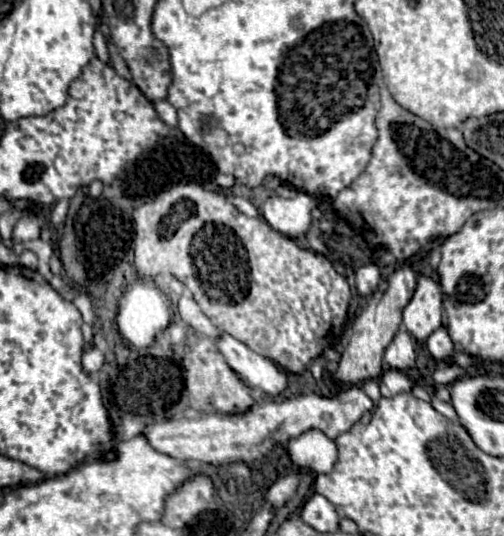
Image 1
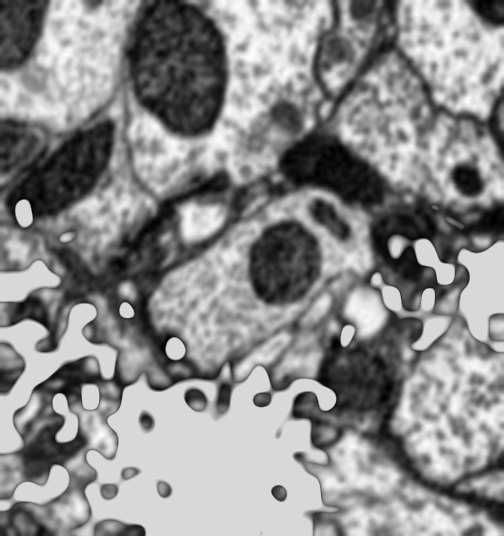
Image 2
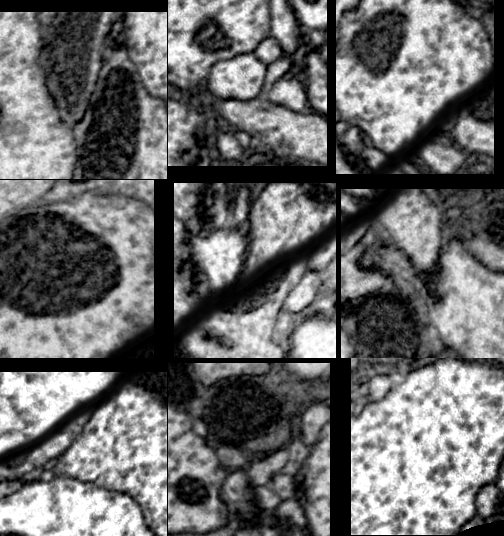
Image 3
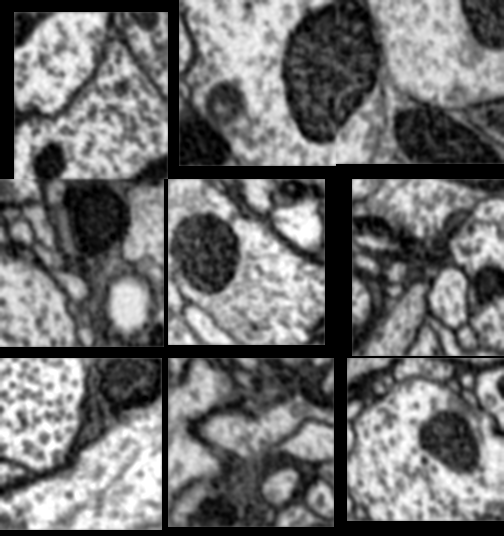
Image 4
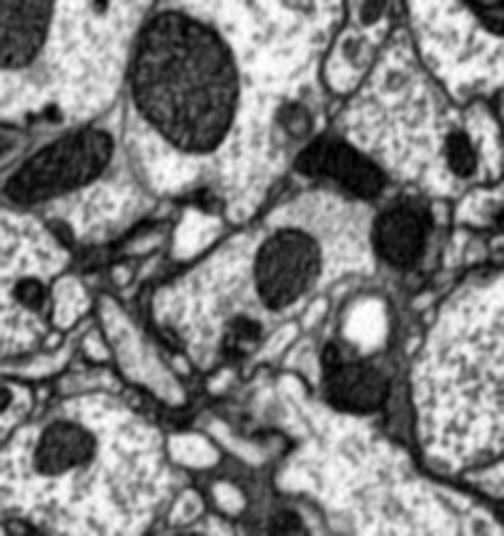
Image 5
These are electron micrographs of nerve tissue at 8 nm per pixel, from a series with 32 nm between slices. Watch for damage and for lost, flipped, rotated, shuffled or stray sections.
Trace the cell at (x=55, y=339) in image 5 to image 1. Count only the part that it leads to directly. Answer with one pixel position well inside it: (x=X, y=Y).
(x=440, y=345)

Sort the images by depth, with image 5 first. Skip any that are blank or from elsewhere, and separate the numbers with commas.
5, 4, 3, 2, 1

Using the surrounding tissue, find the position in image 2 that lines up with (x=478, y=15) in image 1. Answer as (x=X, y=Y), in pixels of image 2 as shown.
(x=31, y=18)

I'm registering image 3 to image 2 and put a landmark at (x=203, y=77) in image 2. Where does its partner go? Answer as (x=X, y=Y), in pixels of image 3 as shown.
(x=64, y=286)

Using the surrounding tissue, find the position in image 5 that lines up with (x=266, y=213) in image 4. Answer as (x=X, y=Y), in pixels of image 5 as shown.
(x=231, y=220)

